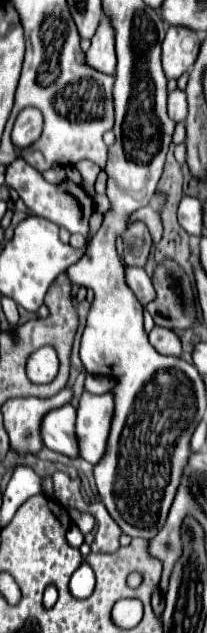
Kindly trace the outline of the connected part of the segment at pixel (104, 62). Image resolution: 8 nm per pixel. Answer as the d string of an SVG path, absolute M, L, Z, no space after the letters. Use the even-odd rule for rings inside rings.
M102 16L102 22L92 38L92 46L86 52L86 62L94 70L100 70L104 74L114 74L114 68L116 68L114 30L112 30L110 20L106 16Z

